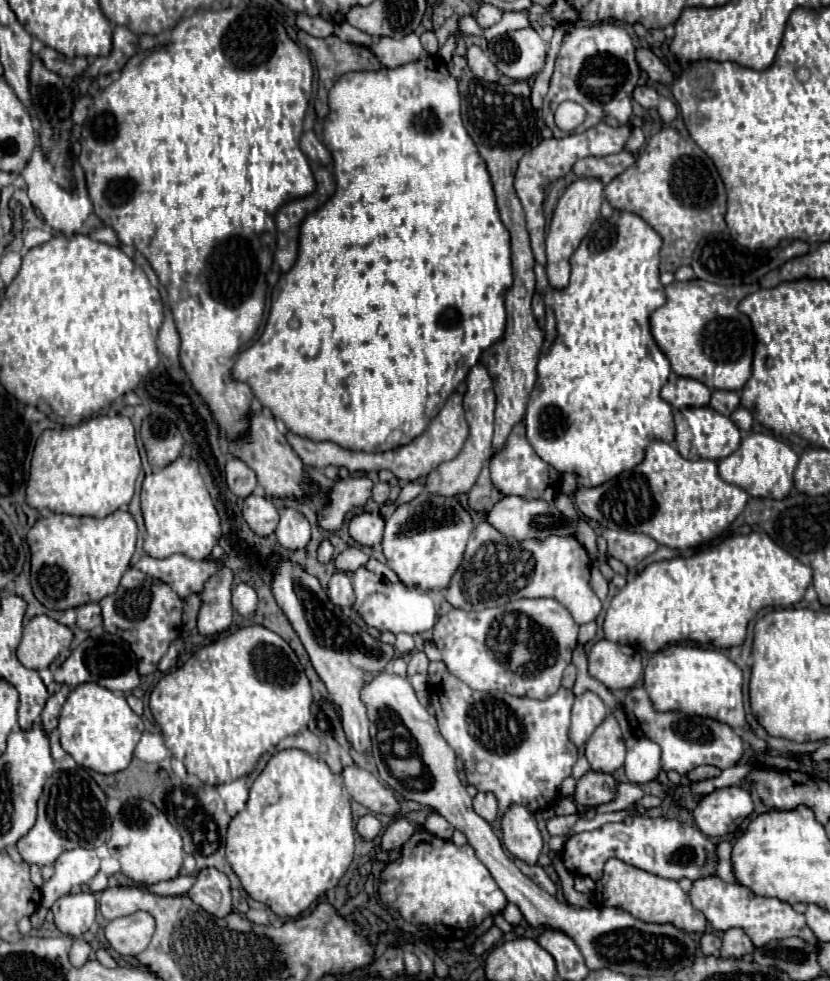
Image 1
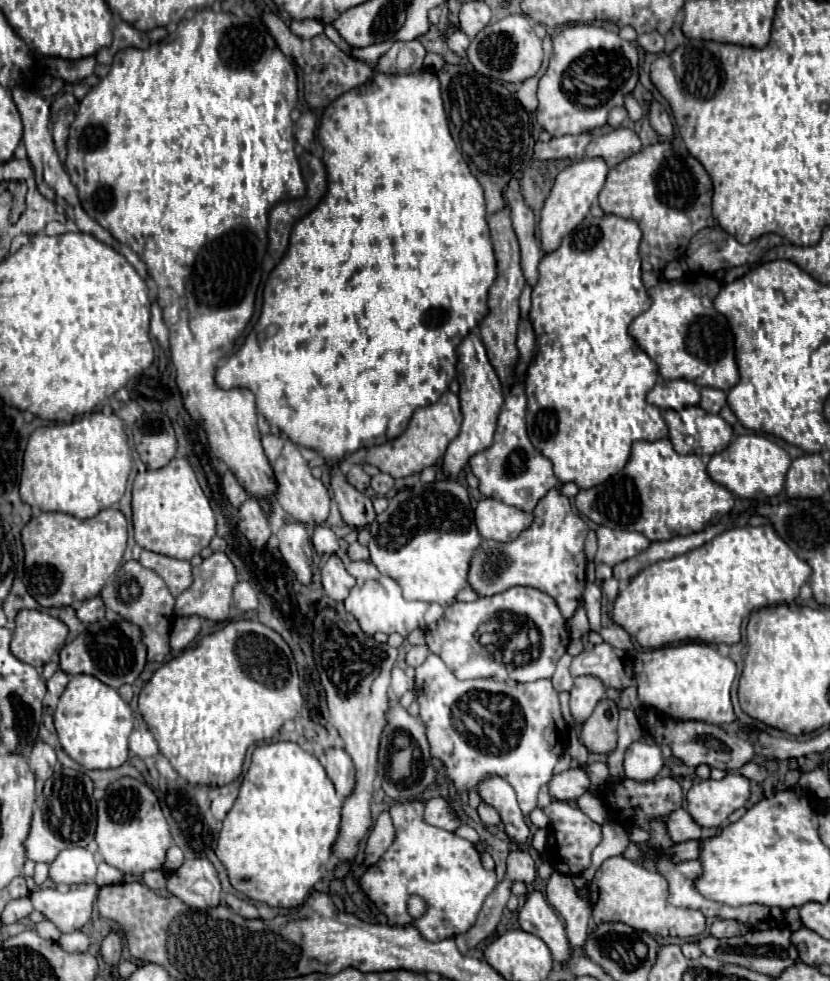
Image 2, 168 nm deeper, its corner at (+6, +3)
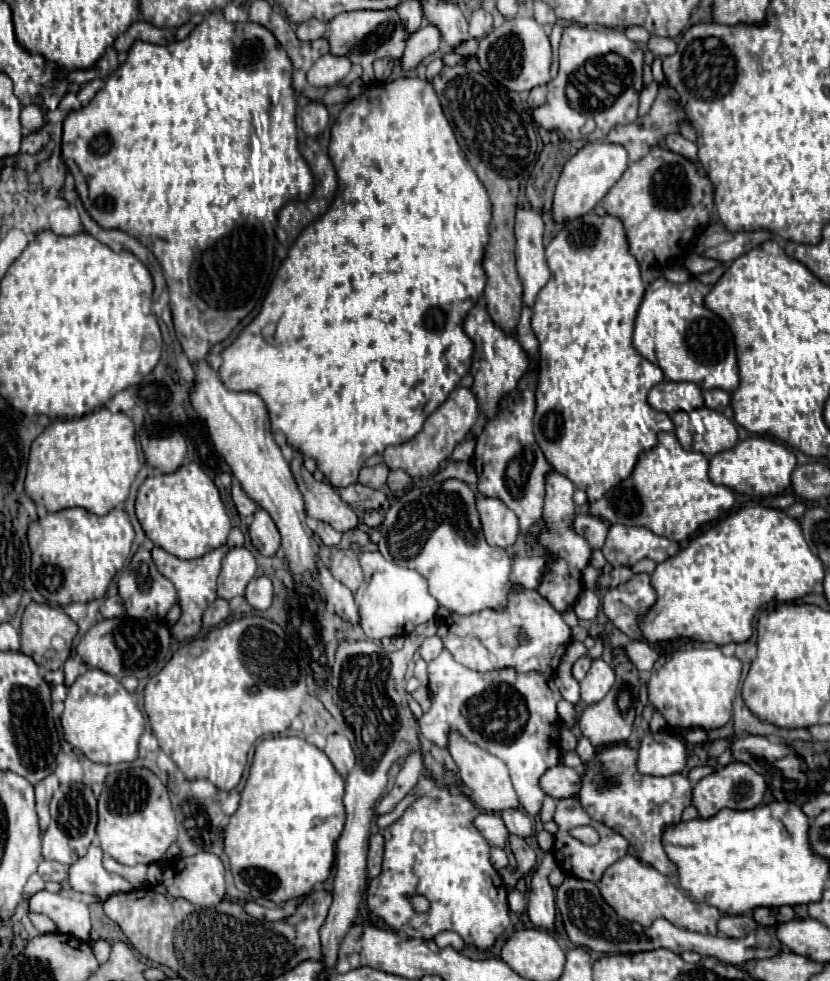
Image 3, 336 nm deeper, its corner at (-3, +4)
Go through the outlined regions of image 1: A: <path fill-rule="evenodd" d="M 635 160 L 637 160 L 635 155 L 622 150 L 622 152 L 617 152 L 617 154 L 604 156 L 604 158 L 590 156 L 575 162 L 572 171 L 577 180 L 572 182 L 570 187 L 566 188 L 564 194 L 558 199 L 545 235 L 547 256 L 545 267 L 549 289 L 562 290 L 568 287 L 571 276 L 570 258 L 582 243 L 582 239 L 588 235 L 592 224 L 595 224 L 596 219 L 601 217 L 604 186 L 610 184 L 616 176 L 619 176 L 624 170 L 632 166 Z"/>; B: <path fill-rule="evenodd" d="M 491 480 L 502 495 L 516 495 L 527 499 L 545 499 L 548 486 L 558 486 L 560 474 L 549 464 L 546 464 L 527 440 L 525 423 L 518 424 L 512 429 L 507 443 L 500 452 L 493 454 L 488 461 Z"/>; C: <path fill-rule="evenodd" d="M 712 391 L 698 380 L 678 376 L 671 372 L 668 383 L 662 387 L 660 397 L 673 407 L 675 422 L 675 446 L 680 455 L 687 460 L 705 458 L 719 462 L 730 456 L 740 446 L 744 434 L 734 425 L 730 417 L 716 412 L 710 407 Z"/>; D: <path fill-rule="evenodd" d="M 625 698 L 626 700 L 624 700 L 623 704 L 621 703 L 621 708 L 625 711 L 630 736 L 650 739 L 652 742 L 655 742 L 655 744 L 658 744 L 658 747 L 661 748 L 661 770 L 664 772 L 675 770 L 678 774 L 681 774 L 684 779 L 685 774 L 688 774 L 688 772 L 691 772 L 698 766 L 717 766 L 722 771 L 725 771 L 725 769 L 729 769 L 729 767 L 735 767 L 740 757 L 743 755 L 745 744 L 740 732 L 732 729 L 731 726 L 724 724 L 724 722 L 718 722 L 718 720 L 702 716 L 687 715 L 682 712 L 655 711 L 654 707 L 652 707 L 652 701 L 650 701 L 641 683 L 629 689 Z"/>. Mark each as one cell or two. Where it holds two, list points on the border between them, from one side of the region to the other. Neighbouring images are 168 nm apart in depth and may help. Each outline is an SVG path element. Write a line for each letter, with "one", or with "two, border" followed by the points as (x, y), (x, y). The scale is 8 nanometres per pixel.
A: two, border (577, 179), (581, 176), (596, 176), (603, 186)
B: one
C: two, border (708, 405), (685, 406), (673, 409)
D: one

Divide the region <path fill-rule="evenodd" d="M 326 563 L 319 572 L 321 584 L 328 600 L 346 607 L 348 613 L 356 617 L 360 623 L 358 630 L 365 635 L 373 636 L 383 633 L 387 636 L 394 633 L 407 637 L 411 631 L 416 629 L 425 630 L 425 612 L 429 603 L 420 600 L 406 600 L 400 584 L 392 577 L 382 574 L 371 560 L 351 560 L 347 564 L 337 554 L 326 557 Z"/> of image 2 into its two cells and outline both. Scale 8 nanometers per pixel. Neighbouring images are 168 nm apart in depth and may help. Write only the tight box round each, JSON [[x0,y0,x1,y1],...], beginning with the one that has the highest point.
[[319,554,356,604],[341,560,429,637]]

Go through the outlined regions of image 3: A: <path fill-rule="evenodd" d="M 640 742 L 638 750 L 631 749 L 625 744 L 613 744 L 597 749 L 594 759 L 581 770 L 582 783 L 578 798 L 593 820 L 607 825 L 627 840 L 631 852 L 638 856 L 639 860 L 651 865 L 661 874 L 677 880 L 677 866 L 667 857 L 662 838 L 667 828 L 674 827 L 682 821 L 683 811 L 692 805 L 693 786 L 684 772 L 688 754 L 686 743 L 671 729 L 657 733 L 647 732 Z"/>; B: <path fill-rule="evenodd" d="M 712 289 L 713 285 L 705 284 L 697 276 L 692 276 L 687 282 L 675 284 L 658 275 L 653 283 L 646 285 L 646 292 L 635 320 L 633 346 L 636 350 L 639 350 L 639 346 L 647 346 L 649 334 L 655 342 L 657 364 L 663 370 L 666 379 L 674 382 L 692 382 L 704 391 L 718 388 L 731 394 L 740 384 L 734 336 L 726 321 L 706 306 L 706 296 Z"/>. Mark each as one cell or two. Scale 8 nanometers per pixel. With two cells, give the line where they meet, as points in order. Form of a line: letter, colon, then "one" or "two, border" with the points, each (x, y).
A: two, border (636, 750), (635, 765), (636, 769), (641, 773), (661, 776), (683, 772)
B: one

